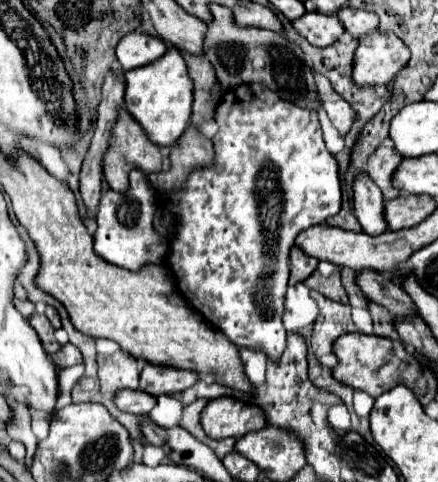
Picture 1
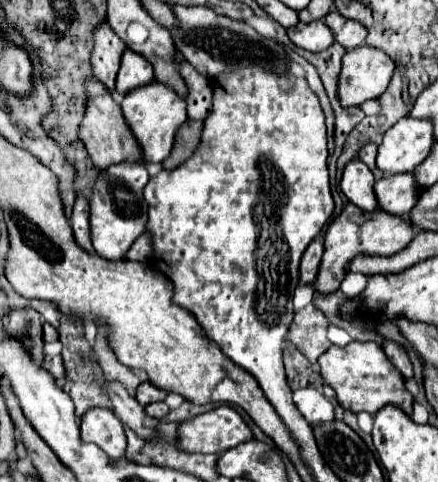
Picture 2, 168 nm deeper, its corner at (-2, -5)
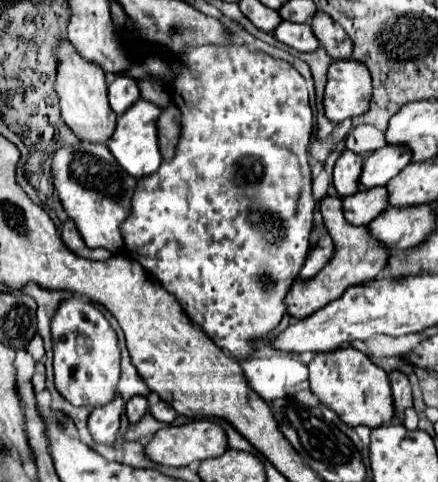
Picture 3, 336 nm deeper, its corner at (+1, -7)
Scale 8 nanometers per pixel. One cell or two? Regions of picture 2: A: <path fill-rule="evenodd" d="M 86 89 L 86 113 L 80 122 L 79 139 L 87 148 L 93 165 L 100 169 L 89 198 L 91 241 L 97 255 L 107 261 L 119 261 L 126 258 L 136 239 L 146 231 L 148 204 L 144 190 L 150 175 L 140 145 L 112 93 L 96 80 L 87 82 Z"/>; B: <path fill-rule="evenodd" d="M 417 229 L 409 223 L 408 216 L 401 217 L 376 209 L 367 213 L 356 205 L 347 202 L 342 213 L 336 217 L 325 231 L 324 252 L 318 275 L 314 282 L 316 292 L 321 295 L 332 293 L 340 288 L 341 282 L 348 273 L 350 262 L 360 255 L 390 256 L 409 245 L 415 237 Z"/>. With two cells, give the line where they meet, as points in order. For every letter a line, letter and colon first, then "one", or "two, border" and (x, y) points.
A: two, border (143, 162), (124, 160), (111, 164), (100, 172)
B: one

